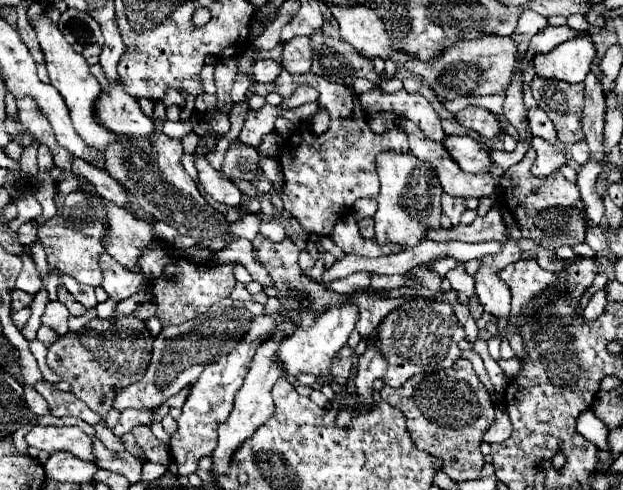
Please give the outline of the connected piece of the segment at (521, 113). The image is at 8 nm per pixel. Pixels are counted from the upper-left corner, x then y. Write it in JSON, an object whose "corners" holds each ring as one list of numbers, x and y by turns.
{"corners":[[522,75,514,77,514,83,510,85,506,99,504,99,504,117,516,127,520,133,520,139,530,139,530,129,526,127,526,109,522,103]]}

